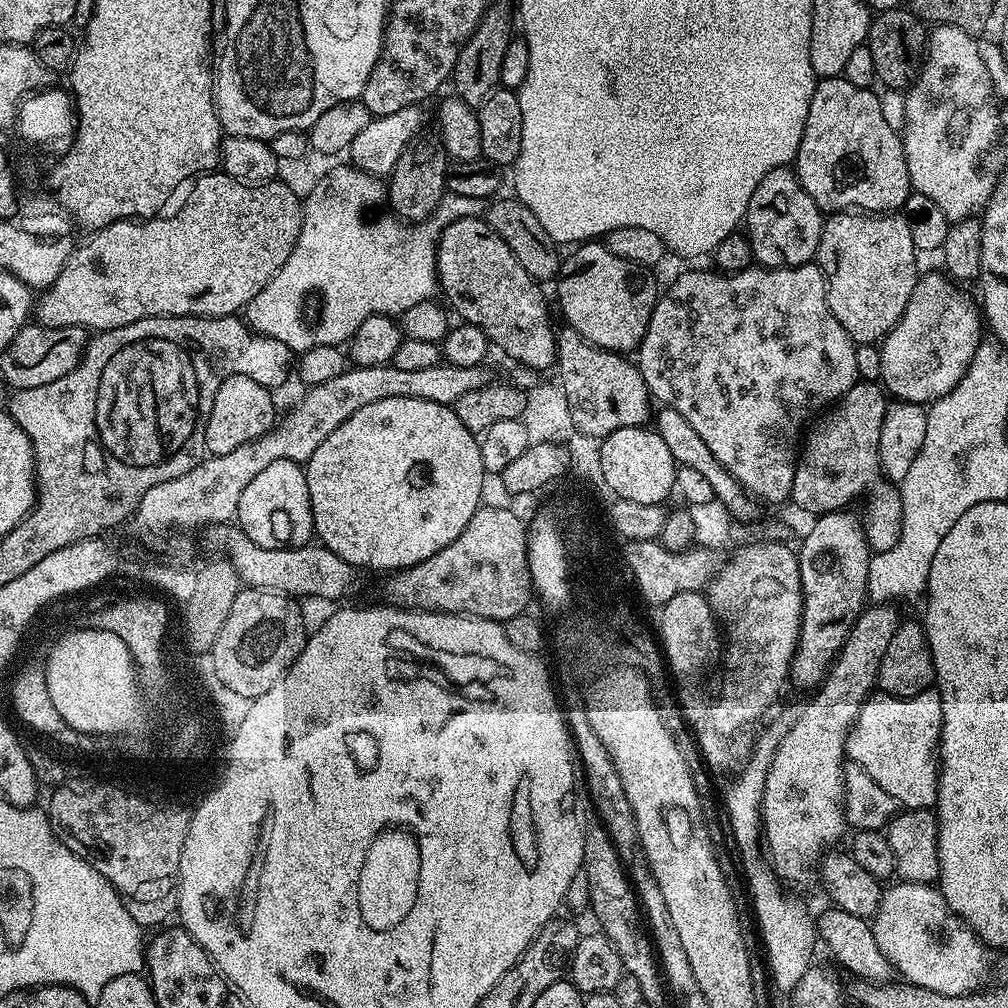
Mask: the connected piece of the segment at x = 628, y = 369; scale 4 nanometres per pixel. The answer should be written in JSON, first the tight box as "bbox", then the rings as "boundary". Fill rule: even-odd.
{"bbox":[556,324,652,440],"boundary":[[[567,324],[557,329],[556,370],[560,372],[558,382],[568,400],[574,429],[581,437],[601,440],[616,430],[643,427],[651,419],[652,409],[650,410],[649,401],[651,402],[652,395],[640,374],[639,367],[627,360],[629,359],[621,353],[594,347]]]}

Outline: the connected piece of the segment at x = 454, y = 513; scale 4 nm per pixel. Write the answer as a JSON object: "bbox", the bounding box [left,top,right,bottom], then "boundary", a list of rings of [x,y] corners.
{"bbox":[304,398,486,570],"boundary":[[[382,398],[382,402],[370,402],[370,406],[362,406],[362,410],[354,410],[354,414],[350,414],[350,418],[346,418],[346,422],[342,422],[342,426],[338,426],[338,430],[334,430],[324,439],[318,450],[314,450],[314,454],[306,462],[304,477],[310,490],[312,526],[318,540],[320,536],[319,543],[334,554],[338,554],[338,558],[350,562],[357,570],[364,568],[403,570],[412,568],[418,562],[426,562],[426,558],[450,546],[450,542],[454,542],[454,538],[458,538],[458,534],[466,530],[466,522],[474,518],[474,514],[482,507],[482,501],[485,499],[483,496],[486,473],[482,466],[479,439],[469,428],[462,426],[462,422],[449,405],[426,402],[418,398]]]}

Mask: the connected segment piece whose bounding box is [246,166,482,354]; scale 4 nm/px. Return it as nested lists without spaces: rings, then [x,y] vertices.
[[[355,166],[332,168],[302,200],[302,226],[290,258],[274,274],[270,282],[257,296],[248,303],[246,323],[253,332],[269,336],[282,342],[294,354],[299,354],[312,347],[313,337],[308,337],[308,328],[300,317],[300,307],[311,292],[317,292],[324,305],[320,308],[320,336],[324,342],[331,341],[336,328],[344,342],[351,341],[352,336],[366,322],[368,316],[399,317],[400,313],[418,306],[418,302],[433,299],[438,292],[436,275],[436,243],[440,233],[447,224],[452,224],[464,216],[479,217],[482,201],[478,198],[462,198],[448,192],[440,199],[440,205],[427,220],[405,222],[391,211],[383,212],[380,207],[386,204],[386,188],[377,177],[366,174]]]

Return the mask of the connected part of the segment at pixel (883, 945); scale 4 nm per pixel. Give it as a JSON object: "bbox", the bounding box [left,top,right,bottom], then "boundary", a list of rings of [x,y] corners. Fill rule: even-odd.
{"bbox":[870,882,989,996],"boundary":[[[896,882],[893,888],[883,889],[880,905],[875,916],[870,920],[872,933],[878,942],[878,950],[892,964],[897,973],[901,972],[903,979],[914,986],[922,986],[926,990],[934,990],[938,994],[951,996],[967,996],[981,987],[984,971],[989,971],[989,953],[979,936],[951,910],[939,887],[931,884],[906,884]]]}

